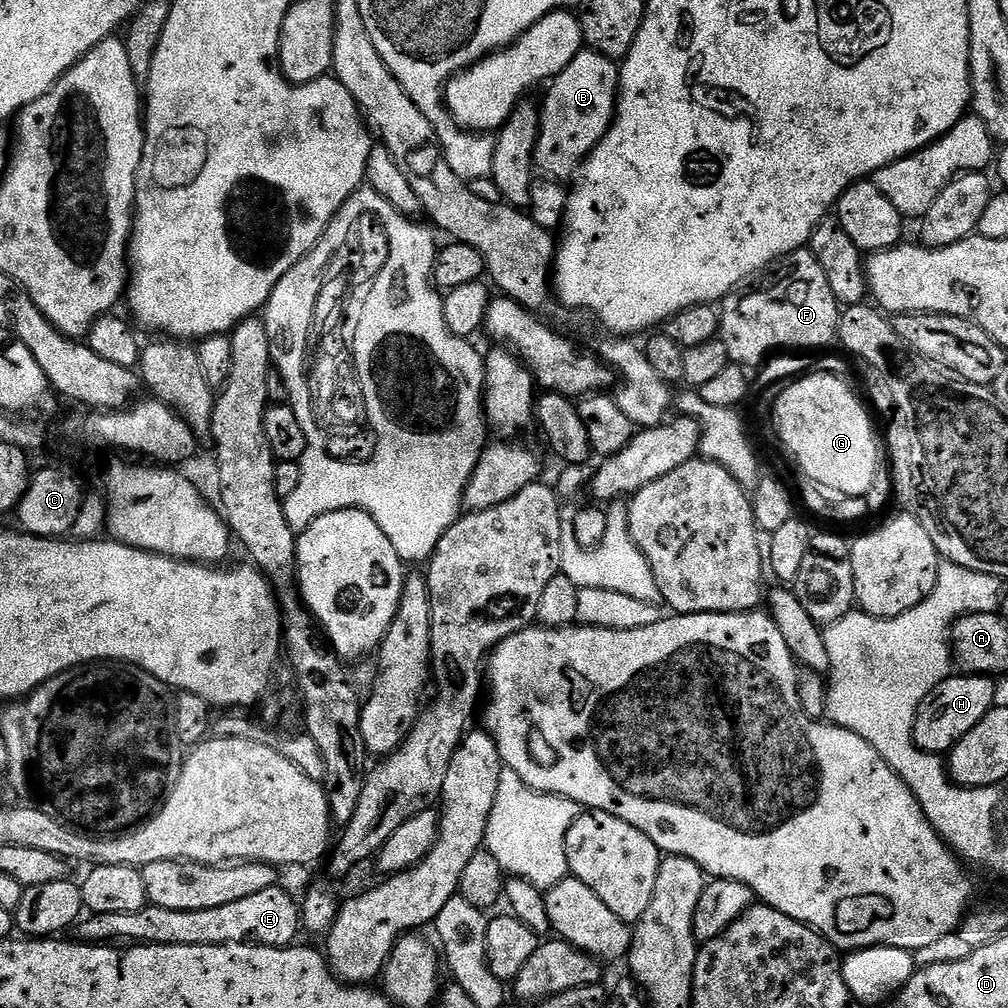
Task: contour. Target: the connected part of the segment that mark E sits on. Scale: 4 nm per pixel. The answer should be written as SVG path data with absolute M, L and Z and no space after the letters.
M283 886L267 888L261 890L259 894L250 894L250 898L241 898L238 902L229 902L227 906L214 906L210 910L166 910L157 904L148 904L142 910L138 910L134 914L88 914L79 921L78 929L80 928L79 939L81 941L103 945L105 942L135 942L137 945L145 944L161 944L162 946L218 946L219 944L261 944L262 946L270 946L271 948L290 948L297 943L296 935L302 932L302 921L300 919L301 905L287 892Z

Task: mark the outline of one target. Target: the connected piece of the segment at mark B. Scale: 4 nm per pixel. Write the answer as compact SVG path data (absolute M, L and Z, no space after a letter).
M581 50L574 62L556 75L555 80L547 85L548 93L540 104L540 133L536 143L535 167L540 168L545 177L559 182L568 182L579 172L581 164L589 154L602 142L616 115L616 93L620 91L620 64L603 56L600 52Z

